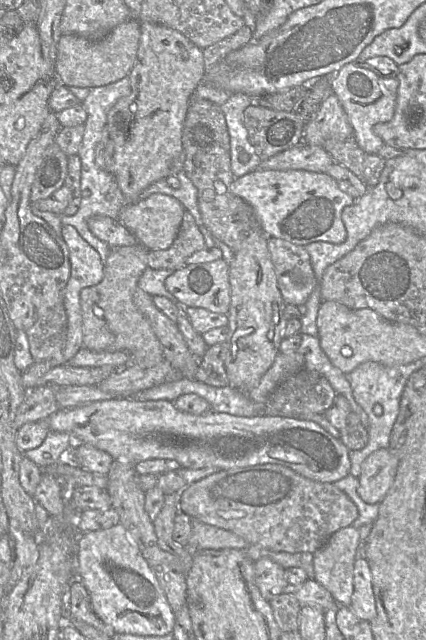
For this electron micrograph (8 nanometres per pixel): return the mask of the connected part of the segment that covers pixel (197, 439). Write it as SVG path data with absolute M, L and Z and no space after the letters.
M125 396L60 408L44 421L47 421L50 431L69 433L73 436L75 443L90 444L109 453L114 460L126 460L134 465L153 458L175 459L182 467L190 469L227 470L275 463L321 483L334 483L350 472L348 448L341 439L333 437L318 423L311 420L270 415L243 417L213 410L194 415L178 410L172 401L140 401L133 396Z

